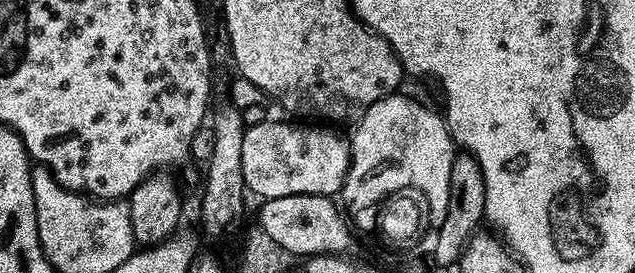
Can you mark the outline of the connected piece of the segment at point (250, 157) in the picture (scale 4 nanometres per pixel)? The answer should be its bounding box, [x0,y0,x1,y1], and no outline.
[241,121,351,201]

